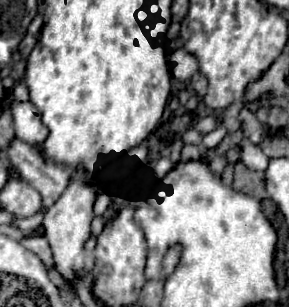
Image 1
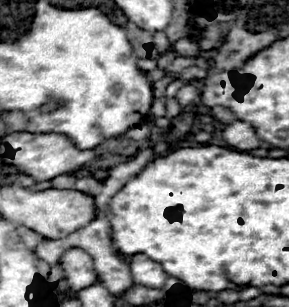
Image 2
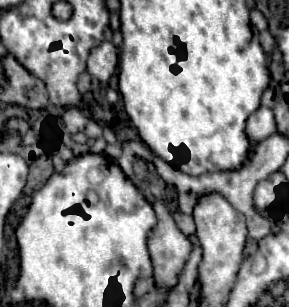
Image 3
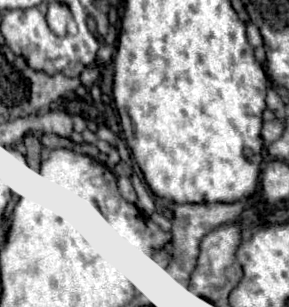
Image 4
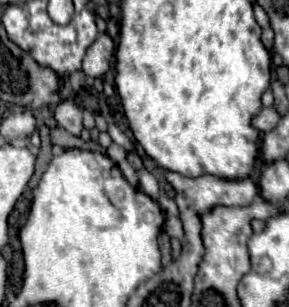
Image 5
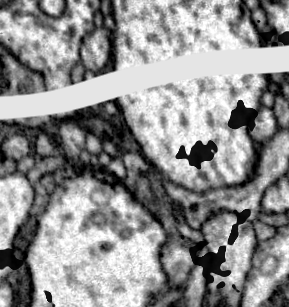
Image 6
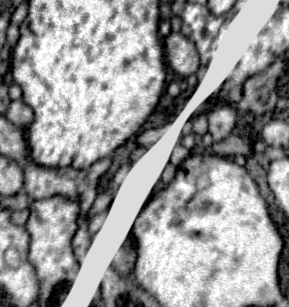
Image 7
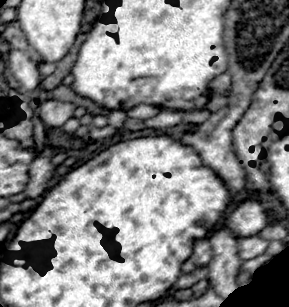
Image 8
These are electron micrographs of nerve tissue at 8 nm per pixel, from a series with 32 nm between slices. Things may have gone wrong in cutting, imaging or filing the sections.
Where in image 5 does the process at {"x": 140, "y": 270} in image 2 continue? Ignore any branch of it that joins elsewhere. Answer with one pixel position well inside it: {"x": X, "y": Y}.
{"x": 267, "y": 119}

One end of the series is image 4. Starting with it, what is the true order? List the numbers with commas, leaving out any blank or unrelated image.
4, 8, 5, 7, 6, 3, 2, 1

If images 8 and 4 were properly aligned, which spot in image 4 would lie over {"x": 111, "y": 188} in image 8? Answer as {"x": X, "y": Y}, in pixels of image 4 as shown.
{"x": 154, "y": 110}

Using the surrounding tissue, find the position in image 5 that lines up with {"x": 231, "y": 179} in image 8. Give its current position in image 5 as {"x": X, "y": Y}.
{"x": 240, "y": 191}

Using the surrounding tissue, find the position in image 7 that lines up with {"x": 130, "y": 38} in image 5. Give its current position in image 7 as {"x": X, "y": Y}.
{"x": 147, "y": 33}

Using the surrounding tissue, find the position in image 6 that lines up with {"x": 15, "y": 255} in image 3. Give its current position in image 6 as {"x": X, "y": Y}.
{"x": 25, "y": 279}

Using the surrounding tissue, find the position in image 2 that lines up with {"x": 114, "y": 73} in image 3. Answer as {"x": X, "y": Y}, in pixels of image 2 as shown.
{"x": 228, "y": 144}

